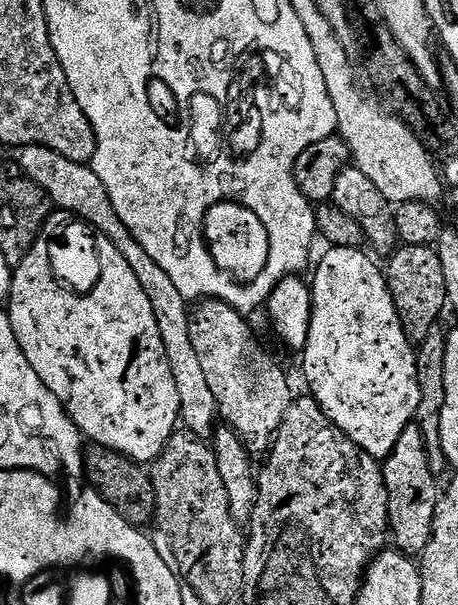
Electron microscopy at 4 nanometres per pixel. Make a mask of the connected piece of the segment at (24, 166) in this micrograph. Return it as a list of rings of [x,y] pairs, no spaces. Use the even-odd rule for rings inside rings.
[[[25,147],[18,152],[19,159],[17,165],[51,199],[56,208],[68,211],[71,215],[76,215],[79,219],[84,219],[87,223],[92,223],[105,238],[112,244],[114,250],[129,261],[129,266],[133,268],[133,273],[137,273],[137,281],[141,281],[141,289],[149,297],[149,305],[153,305],[153,317],[157,317],[157,329],[161,329],[161,341],[165,345],[165,357],[169,361],[169,369],[173,369],[173,382],[177,384],[177,397],[179,398],[179,417],[182,426],[198,435],[200,439],[207,441],[214,436],[217,426],[217,416],[219,406],[209,390],[209,381],[205,381],[205,372],[201,369],[201,361],[197,361],[197,349],[193,349],[193,337],[189,333],[191,324],[191,311],[189,310],[189,300],[181,297],[177,285],[169,281],[169,273],[137,245],[133,233],[125,229],[125,221],[117,217],[113,209],[113,201],[109,201],[109,193],[105,185],[101,185],[101,177],[86,163],[69,161],[69,157],[61,157],[48,147]]]

